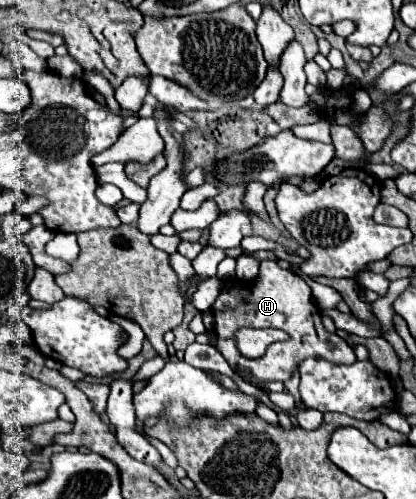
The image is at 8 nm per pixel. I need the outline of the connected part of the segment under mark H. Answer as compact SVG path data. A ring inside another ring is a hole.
M260 261L260 271L254 281L238 281L228 279L222 281L220 295L212 303L214 313L214 329L218 333L218 349L224 355L224 359L230 363L230 367L248 367L258 383L264 381L286 381L292 377L294 369L298 369L298 363L308 357L322 357L326 361L334 363L354 363L356 355L350 349L350 345L340 339L334 333L328 333L322 325L320 309L316 307L312 299L310 285L294 275L292 271L284 271L276 261ZM240 327L274 327L288 333L286 341L272 343L264 357L260 359L246 359L238 353L234 343L234 333Z

